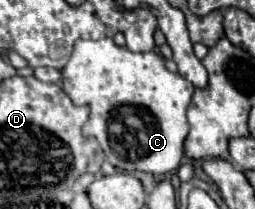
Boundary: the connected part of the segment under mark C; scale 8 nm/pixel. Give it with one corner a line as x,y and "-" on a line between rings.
101,38
101,40
77,40
75,42
75,50
67,62
67,66
63,68
63,88
67,92
67,96
73,100
73,104
87,104
91,108
91,114
89,114
89,122
85,124
85,134
87,136
95,136
107,156
107,160
121,172
135,172
135,170
145,170
145,172
151,172
155,176
161,176
161,174
167,174
167,172
173,172
179,168
181,164
181,158
185,154
183,150
183,144
185,144
185,138
189,134
189,122
187,122
187,106
191,104
191,98
193,98
193,92
195,92
195,86
185,80
181,74
171,74
167,68
165,68
165,60
157,54
157,52
145,52
145,54
135,54
131,50
127,50
127,46
117,46
113,42
113,38

